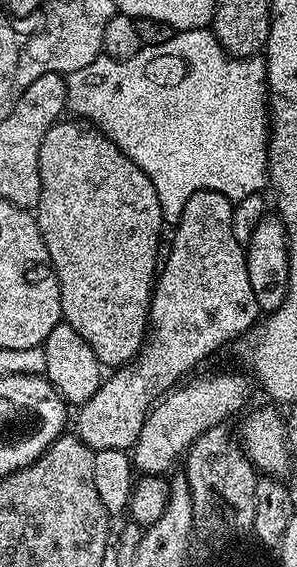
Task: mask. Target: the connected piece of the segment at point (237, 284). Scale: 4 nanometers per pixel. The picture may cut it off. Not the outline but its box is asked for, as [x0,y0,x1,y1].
[75,191,262,453]

